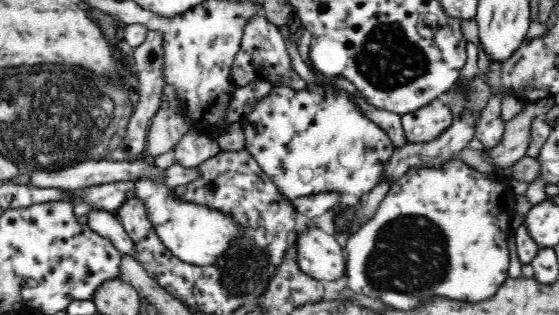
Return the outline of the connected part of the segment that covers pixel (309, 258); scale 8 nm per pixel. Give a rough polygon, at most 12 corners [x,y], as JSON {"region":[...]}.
{"region":[[316,226],[299,233],[298,266],[314,280],[346,277],[338,241]]}

